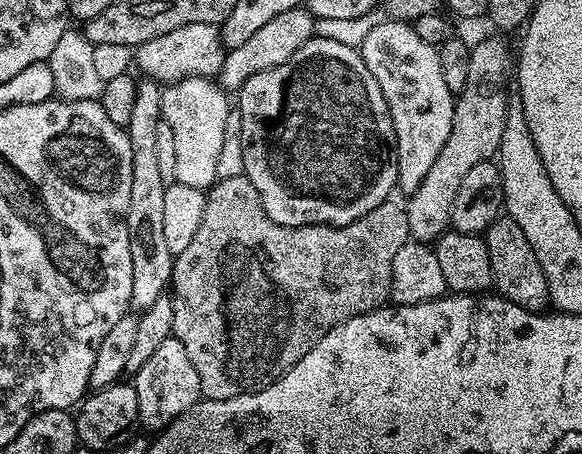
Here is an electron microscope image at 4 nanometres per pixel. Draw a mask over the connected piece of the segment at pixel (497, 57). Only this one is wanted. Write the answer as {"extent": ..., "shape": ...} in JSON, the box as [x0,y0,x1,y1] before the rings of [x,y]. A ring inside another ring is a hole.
{"extent":[404,37,512,244],"shape":[[[505,37],[482,38],[478,43],[470,46],[470,63],[468,64],[468,80],[464,88],[454,100],[452,112],[452,132],[448,132],[448,140],[444,140],[444,148],[440,148],[440,156],[428,168],[428,176],[420,180],[420,188],[416,188],[405,199],[404,205],[408,216],[408,228],[411,239],[427,244],[433,243],[435,238],[451,229],[450,217],[452,216],[452,200],[456,200],[456,191],[464,181],[464,175],[475,165],[491,161],[497,155],[498,145],[504,136],[504,120],[506,119],[506,73],[512,70],[512,46],[505,42]]]}

